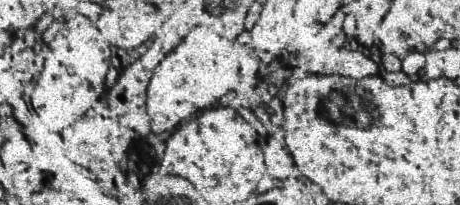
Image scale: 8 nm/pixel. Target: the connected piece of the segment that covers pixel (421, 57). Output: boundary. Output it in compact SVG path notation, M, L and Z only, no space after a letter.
M418 50L406 52L406 56L400 60L402 71L412 77L424 70L424 66L426 66L426 54L428 52L430 50L426 50L426 52L418 52Z

